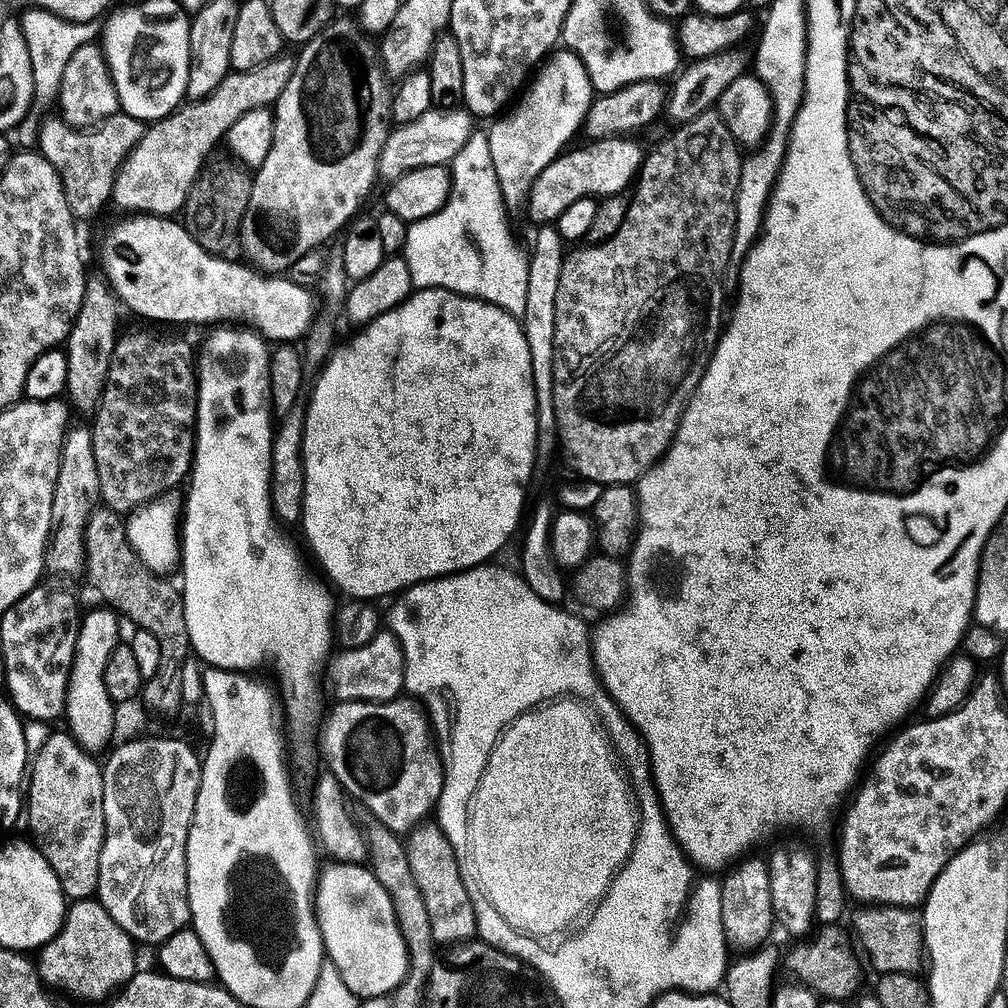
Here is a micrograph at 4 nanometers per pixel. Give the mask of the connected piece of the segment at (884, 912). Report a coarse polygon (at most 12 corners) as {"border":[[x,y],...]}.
{"border":[[860,906],[850,932],[869,969],[925,967],[919,911]]}

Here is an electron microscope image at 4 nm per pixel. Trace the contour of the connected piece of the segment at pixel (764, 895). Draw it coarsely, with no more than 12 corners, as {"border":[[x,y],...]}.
{"border":[[768,860],[722,880],[729,949],[755,952],[776,924]]}

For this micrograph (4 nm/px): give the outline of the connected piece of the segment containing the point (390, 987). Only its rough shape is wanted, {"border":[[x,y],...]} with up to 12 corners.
{"border":[[359,863],[316,881],[324,951],[361,1001],[408,973],[394,902]]}

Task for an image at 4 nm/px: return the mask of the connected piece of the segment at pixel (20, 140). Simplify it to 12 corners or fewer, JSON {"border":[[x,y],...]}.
{"border":[[40,9],[21,15],[35,98],[6,134],[11,149],[35,151],[70,59],[97,41],[103,21]]}

